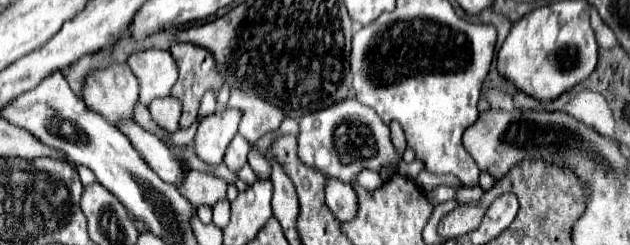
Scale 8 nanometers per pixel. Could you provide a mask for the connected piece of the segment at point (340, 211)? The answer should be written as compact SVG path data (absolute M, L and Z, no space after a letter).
M326 178L326 206L340 222L348 222L352 214L356 214L356 194L352 194L352 186L334 178Z

